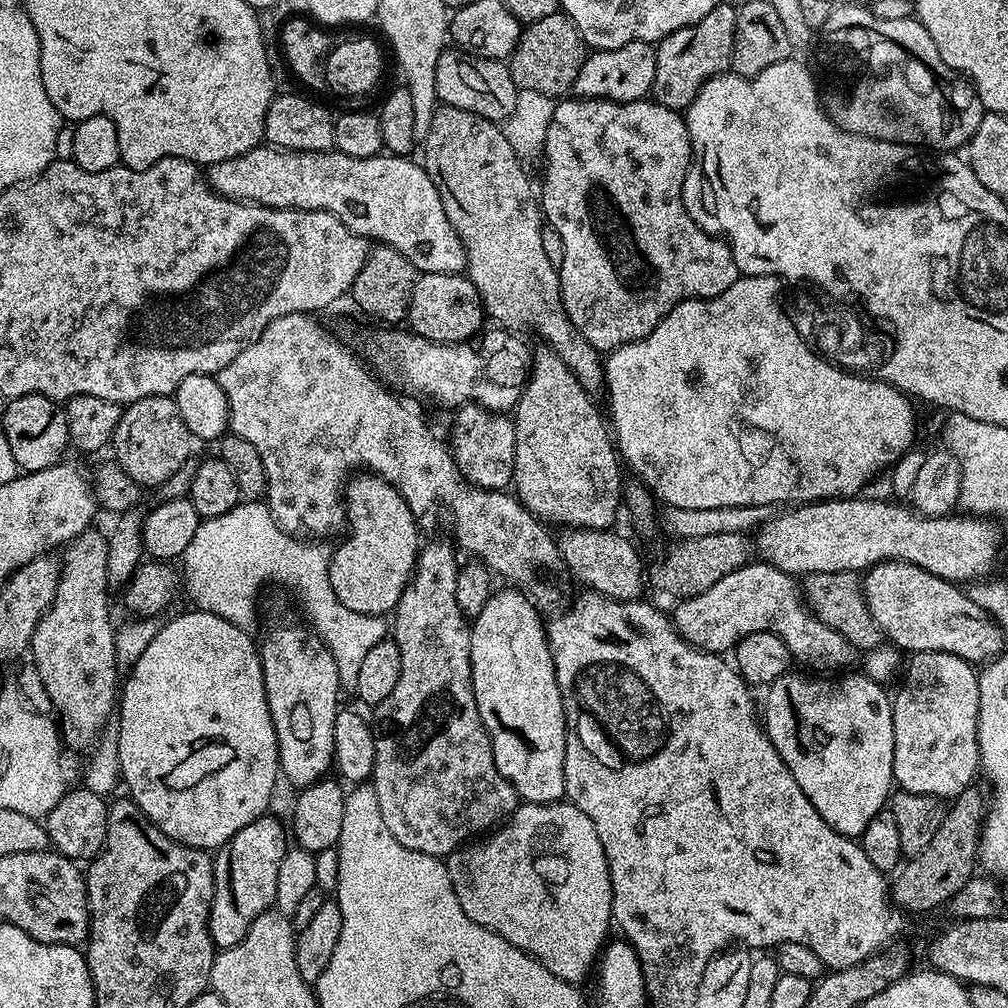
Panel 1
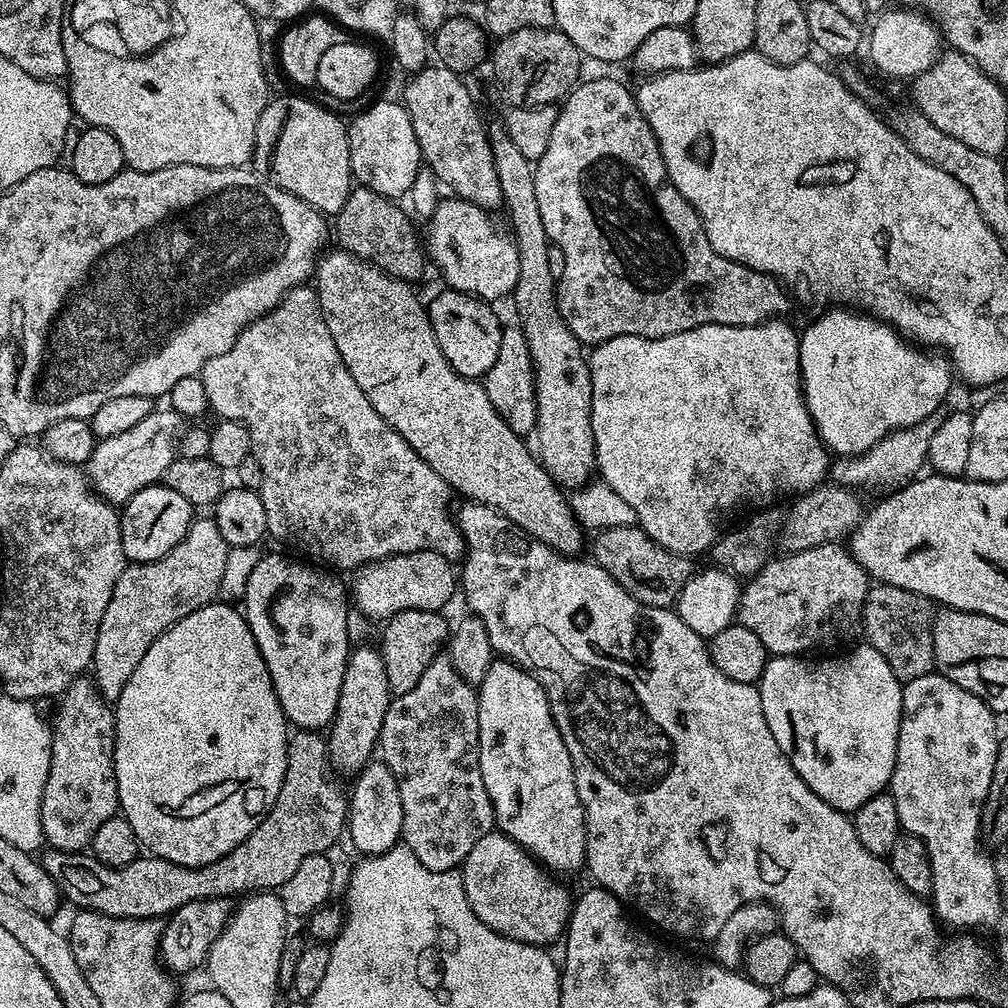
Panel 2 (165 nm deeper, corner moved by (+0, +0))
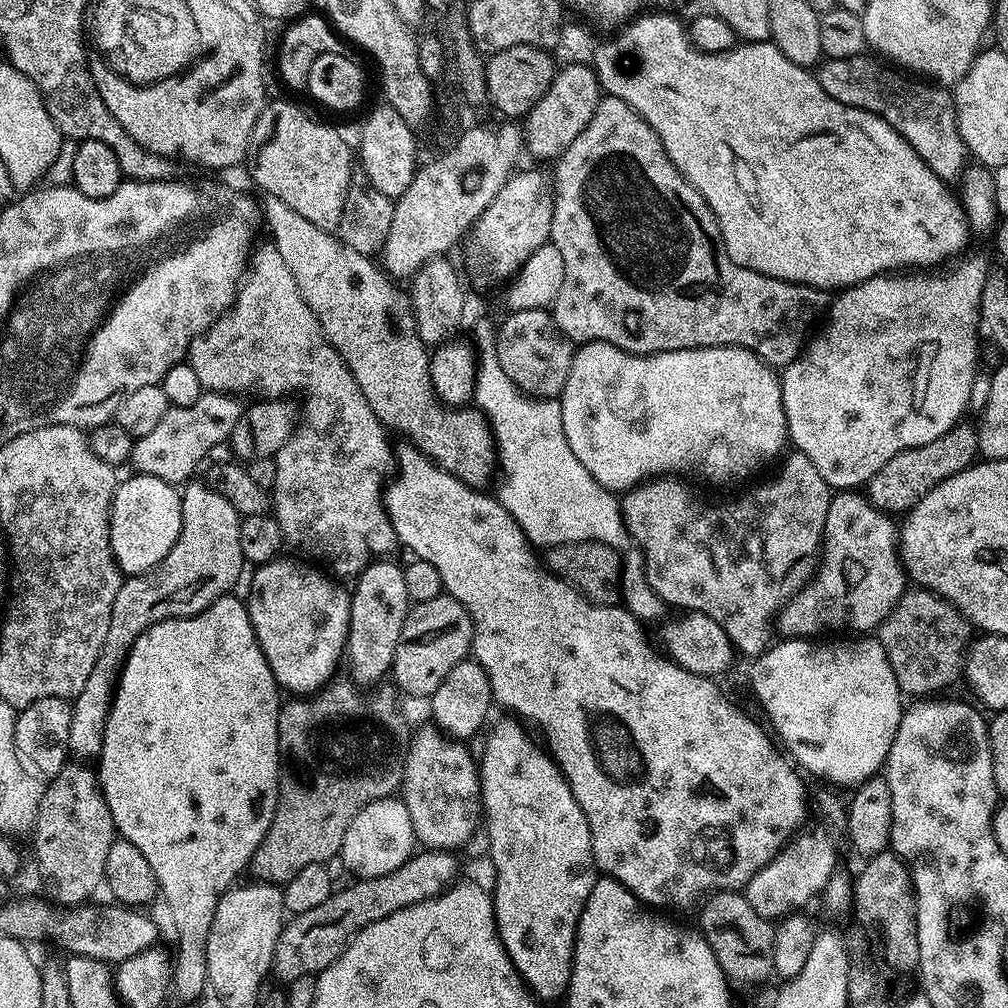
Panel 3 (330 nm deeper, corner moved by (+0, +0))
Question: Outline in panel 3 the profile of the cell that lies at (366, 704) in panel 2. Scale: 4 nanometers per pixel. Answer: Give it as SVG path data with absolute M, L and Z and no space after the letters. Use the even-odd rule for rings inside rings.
M376 558L355 577L356 589L351 589L350 622L346 664L352 667L350 679L361 689L368 690L379 685L383 676L392 670L392 659L402 634L402 626L408 617L410 601L406 590L404 568L396 565L392 558Z

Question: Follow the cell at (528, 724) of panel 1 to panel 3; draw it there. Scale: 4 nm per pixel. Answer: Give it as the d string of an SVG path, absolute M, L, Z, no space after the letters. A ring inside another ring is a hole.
M508 718L512 720L500 720L497 722L492 737L489 738L486 750L484 752L479 769L481 773L480 798L482 801L482 820L486 825L488 833L488 856L492 860L492 868L496 871L496 892L492 896L492 905L496 908L496 929L500 935L502 946L510 958L510 962L516 967L516 972L520 979L528 986L528 991L541 1002L547 1000L556 1000L565 995L568 991L570 974L572 973L572 955L576 946L576 927L580 921L582 910L586 906L586 900L590 898L590 890L594 890L598 879L598 869L596 859L592 856L592 835L590 826L570 790L567 778L562 774L562 770L557 766L555 760L539 743L528 737L529 729L525 727L519 719Z

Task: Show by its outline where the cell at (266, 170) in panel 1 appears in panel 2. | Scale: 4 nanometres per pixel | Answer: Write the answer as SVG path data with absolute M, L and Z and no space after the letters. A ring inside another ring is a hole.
M459 198L441 199L431 213L432 221L428 224L426 252L436 263L438 271L444 275L449 289L465 292L477 300L497 302L511 297L518 282L518 250L511 235L499 232L492 225L492 220L485 209L469 200Z

